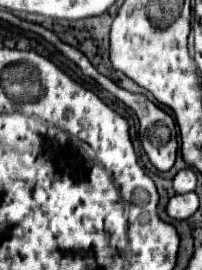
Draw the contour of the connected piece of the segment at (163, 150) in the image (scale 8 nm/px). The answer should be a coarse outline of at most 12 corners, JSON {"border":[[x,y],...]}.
{"border":[[51,34],[57,50],[137,114],[139,142],[161,172],[177,154],[177,128],[143,94],[119,88],[77,48]]}

